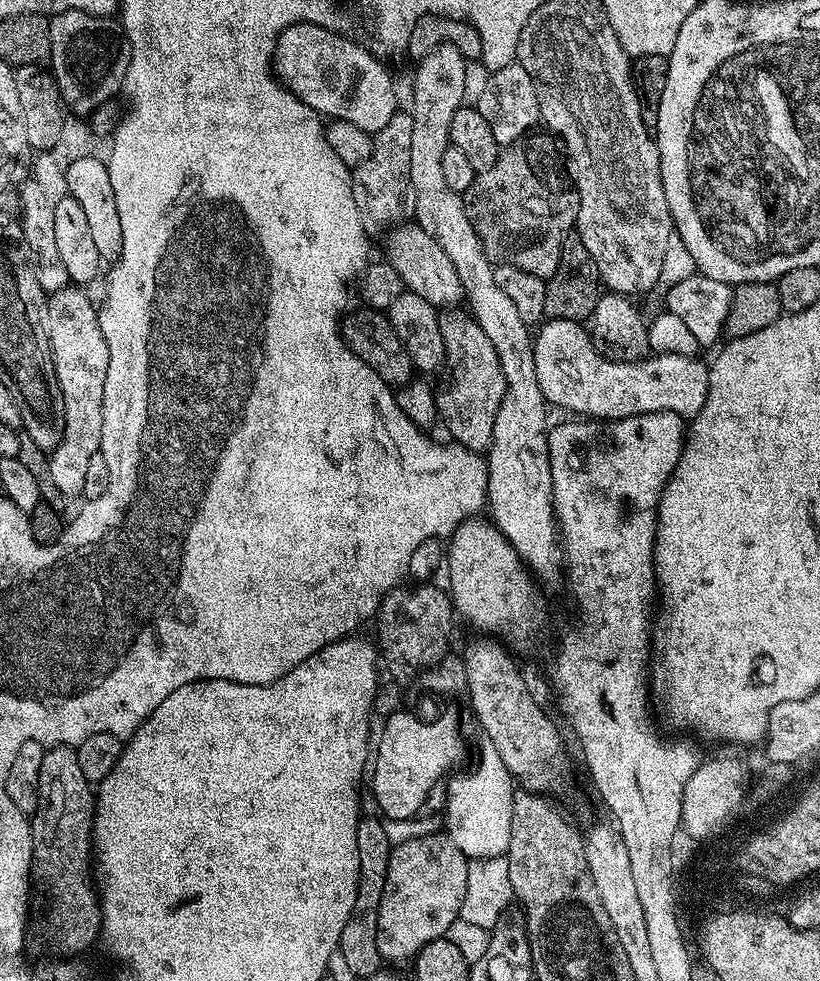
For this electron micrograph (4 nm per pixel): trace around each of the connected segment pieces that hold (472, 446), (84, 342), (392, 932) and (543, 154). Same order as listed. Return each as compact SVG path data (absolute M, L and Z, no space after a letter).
M456 306L439 313L444 355L447 363L452 363L448 381L436 392L436 411L439 419L444 420L448 432L455 443L467 451L487 453L492 444L492 427L498 409L496 377L500 375L500 363L490 338L472 319L467 311Z
M69 286L51 293L47 297L47 316L44 324L48 328L48 340L52 351L54 366L59 367L61 384L64 385L64 395L68 403L67 439L64 448L60 448L60 455L56 455L55 463L48 463L50 474L48 480L65 498L71 498L77 493L82 482L89 482L88 467L92 464L92 455L95 457L100 451L100 396L106 392L106 374L112 367L112 350L102 334L100 317L97 305L92 305L92 300L84 292L79 292L79 287Z
M444 834L414 838L389 851L376 931L381 961L411 961L430 942L447 937L451 924L460 919L469 863L469 857Z
M520 140L501 149L494 166L477 173L461 196L468 218L472 216L472 208L480 208L480 212L484 212L484 216L480 216L480 220L484 220L484 236L479 241L482 242L483 252L488 260L494 266L509 265L540 277L541 274L550 274L552 270L556 270L554 264L558 264L557 257L561 252L560 236L568 228L572 216L580 214L580 194L570 176L568 180L567 174L562 170L552 143L544 145L538 140L524 143L525 141Z

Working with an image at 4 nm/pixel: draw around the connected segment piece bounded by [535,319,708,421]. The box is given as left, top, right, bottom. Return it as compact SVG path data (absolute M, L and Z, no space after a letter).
M551 319L548 325L552 344L548 350L544 350L542 346L536 348L535 370L538 372L539 386L549 405L554 404L576 412L578 416L605 421L616 421L619 418L662 410L675 411L683 416L694 416L700 411L708 391L708 368L705 365L693 368L694 380L691 383L688 383L687 376L682 374L674 382L668 380L660 384L656 375L636 374L632 370L627 370L629 367L625 363L612 361L599 353L592 341L591 333L579 321Z

